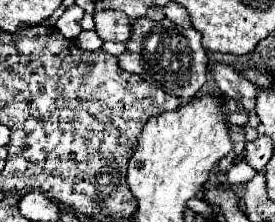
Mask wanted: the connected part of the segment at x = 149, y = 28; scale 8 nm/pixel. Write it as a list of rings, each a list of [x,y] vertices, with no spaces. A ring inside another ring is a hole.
[[[141,17],[133,23],[133,33],[127,41],[127,51],[119,57],[119,67],[123,71],[141,75],[147,79],[147,83],[159,85],[167,93],[175,93],[175,97],[183,101],[189,101],[207,81],[207,53],[203,53],[201,35],[193,27],[183,29],[173,21],[151,21]]]

